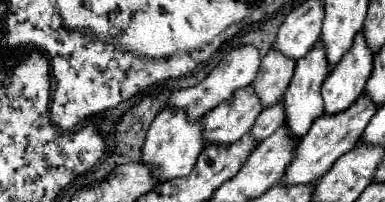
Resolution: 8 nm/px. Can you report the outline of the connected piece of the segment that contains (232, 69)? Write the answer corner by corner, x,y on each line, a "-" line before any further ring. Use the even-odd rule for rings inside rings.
244,45
244,47
238,47
238,49
232,49
228,53
228,57
224,57
220,61
220,65
216,65
216,69
212,69
212,73
198,85
190,87
190,89
182,89
182,91
174,91
168,99
168,107
178,107
178,109
186,109
188,111
188,117
190,119
200,119
206,111
214,109
216,105
220,105
222,101
226,99
232,99
234,91
238,87
248,87
256,73
260,69
260,53
256,47
252,45

